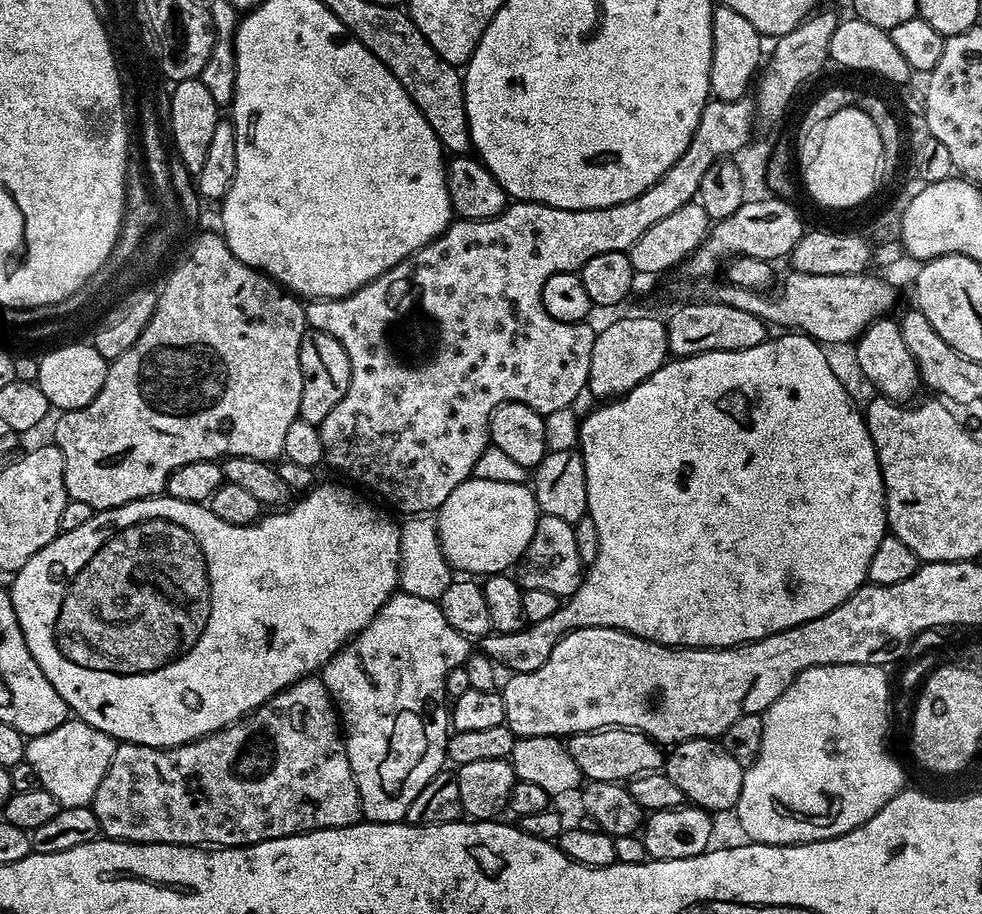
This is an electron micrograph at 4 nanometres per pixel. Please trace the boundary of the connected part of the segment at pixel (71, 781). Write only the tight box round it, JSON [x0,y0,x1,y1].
[24,718,118,808]

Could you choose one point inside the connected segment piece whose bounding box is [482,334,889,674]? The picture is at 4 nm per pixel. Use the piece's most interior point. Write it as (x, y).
(737, 494)

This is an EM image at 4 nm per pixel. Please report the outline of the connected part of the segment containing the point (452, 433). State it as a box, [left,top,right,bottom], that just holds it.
[304,99,754,514]

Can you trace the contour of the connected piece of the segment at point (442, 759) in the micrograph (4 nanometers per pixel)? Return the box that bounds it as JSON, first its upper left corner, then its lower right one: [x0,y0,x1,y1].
[322,591,470,824]

